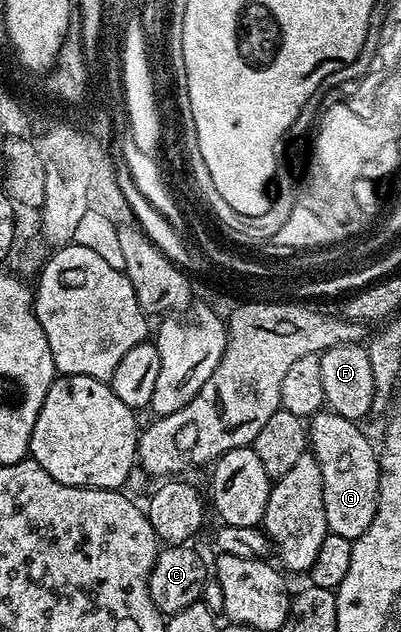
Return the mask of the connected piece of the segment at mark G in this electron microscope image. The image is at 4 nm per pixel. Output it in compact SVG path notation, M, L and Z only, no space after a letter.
M331 412L311 415L307 423L310 453L318 460L318 468L322 472L322 500L326 508L326 524L331 533L343 538L357 539L370 528L370 520L374 520L374 512L378 504L380 491L380 459L377 447L360 431L357 423Z

